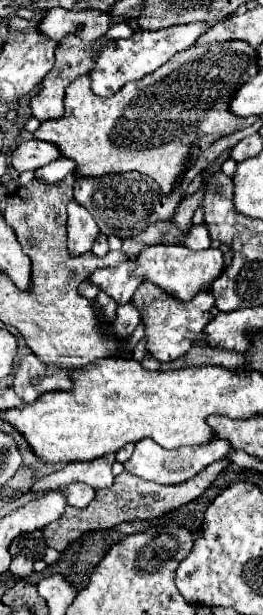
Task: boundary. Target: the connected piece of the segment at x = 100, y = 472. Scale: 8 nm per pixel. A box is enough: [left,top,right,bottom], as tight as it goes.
[33,453,115,493]

